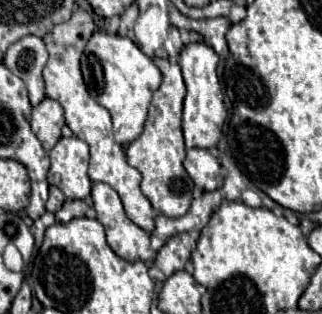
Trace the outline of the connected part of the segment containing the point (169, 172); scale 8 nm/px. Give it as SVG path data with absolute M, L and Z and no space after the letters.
M152 58L152 60L160 68L164 80L162 80L162 86L154 92L150 114L144 124L144 132L126 146L126 160L130 166L134 166L142 174L140 188L144 196L150 200L152 208L162 212L168 218L178 218L190 210L192 188L194 188L192 178L186 174L182 166L184 156L186 156L186 146L184 146L180 122L182 122L186 86L182 80L180 66L176 62L164 60L164 58Z

